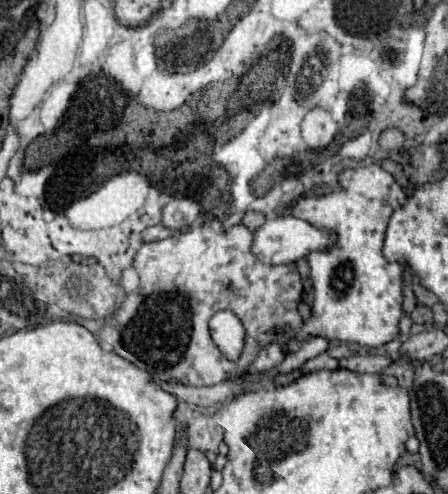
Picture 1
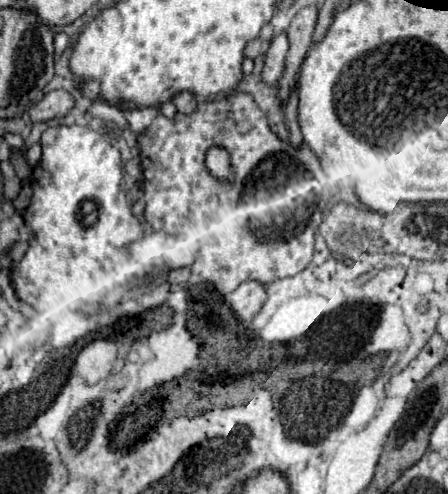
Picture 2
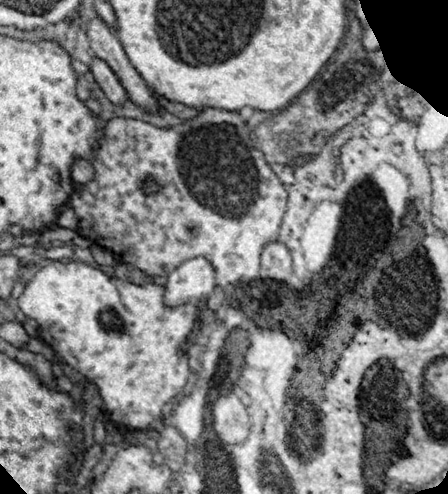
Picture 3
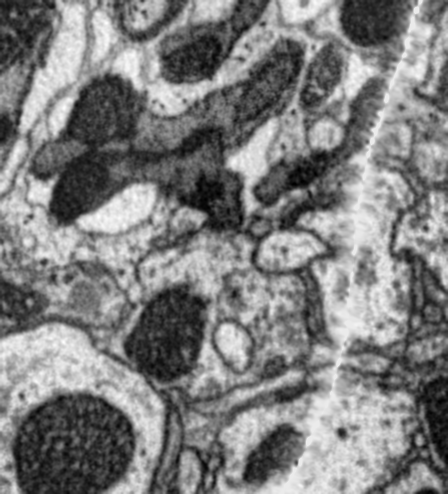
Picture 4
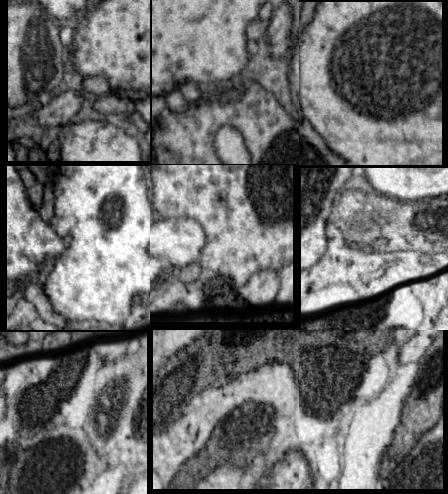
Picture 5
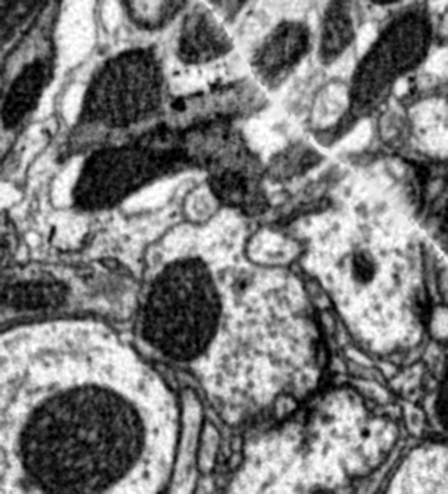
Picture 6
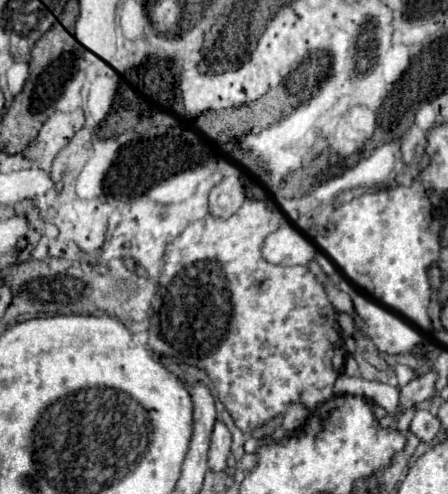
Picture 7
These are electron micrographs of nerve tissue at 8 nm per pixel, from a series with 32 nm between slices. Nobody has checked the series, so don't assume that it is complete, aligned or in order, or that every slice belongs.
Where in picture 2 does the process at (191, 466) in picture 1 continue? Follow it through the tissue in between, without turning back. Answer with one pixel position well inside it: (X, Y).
(273, 68)

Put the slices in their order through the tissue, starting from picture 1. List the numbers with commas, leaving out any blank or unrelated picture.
1, 4, 5, 2, 3, 6, 7

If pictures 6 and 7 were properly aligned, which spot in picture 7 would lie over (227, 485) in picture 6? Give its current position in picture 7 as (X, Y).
(234, 488)

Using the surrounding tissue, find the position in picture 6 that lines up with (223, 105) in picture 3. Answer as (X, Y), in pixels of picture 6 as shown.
(135, 358)

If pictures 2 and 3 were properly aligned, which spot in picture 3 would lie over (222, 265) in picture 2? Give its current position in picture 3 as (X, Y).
(233, 257)

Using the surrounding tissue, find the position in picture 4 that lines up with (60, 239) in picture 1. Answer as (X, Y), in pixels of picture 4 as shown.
(65, 250)

